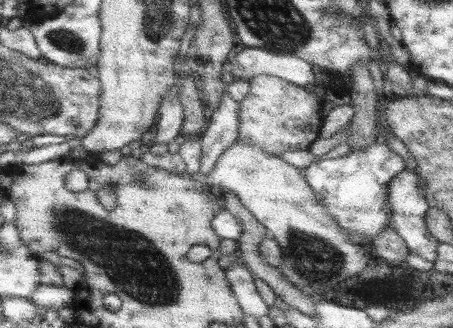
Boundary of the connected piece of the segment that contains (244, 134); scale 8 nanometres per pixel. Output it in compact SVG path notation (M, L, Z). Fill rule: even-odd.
M274 76L248 77L248 91L237 104L236 142L253 145L275 156L287 150L305 150L322 125L321 101L310 88L297 87Z

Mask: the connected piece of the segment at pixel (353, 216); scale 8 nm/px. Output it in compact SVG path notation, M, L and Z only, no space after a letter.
M371 143L335 158L313 162L301 170L307 186L323 204L327 216L345 230L347 236L367 245L371 236L379 234L389 222L387 184L404 169L403 160L386 144Z

